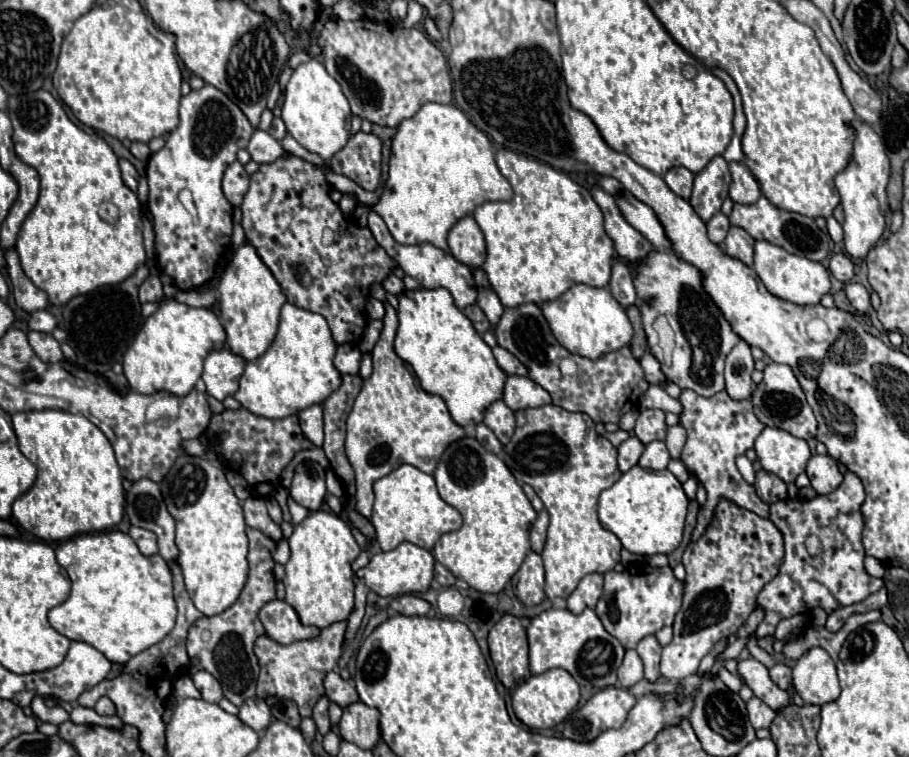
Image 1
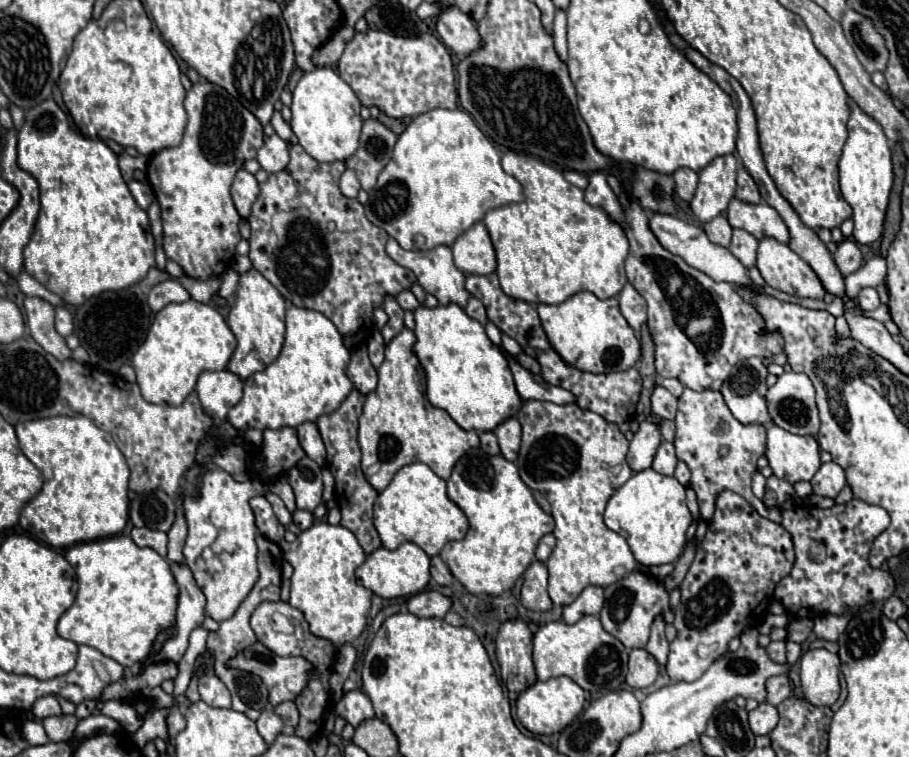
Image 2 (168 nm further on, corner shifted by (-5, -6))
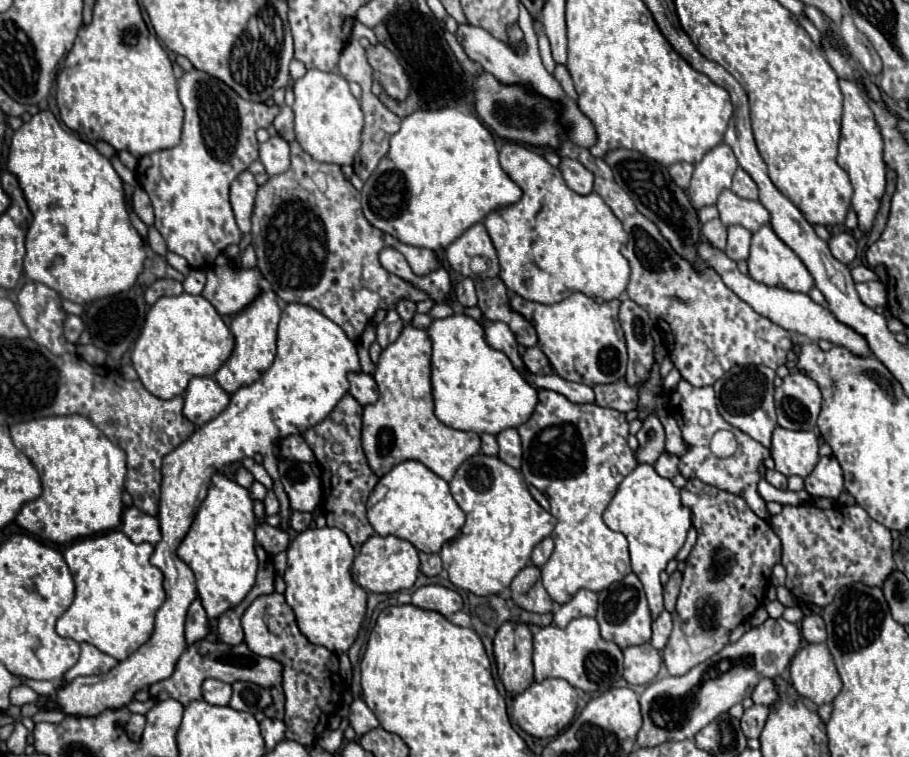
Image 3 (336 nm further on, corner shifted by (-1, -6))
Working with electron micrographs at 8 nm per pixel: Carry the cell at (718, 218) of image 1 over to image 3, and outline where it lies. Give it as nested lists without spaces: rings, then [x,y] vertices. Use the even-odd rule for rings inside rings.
[[[712,219],[708,223],[702,225],[702,235],[706,237],[706,241],[716,247],[716,249],[724,249],[726,247],[726,225],[722,225],[720,219]]]

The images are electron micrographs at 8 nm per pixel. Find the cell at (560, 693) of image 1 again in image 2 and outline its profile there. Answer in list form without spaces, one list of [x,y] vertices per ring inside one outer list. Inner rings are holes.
[[[552,677],[548,681],[536,681],[522,691],[516,700],[516,715],[520,723],[534,735],[552,735],[562,731],[584,707],[584,691],[570,677]]]

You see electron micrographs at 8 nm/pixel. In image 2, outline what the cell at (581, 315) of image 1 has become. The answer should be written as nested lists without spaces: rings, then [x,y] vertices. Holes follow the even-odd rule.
[[[580,291],[560,305],[538,305],[538,315],[550,345],[572,367],[592,373],[612,373],[630,369],[640,357],[640,341],[622,317],[616,297],[598,299],[590,291]]]

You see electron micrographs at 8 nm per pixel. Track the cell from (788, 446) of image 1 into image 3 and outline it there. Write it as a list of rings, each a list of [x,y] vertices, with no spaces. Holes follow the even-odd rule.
[[[776,427],[772,435],[772,459],[776,463],[776,471],[788,477],[808,477],[820,459],[816,433]]]

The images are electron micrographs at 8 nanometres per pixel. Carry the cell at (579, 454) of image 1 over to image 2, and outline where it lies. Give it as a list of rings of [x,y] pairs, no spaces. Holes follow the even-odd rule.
[[[526,401],[516,413],[516,419],[522,425],[522,447],[516,459],[520,479],[530,489],[546,495],[546,499],[552,505],[552,517],[556,521],[556,527],[554,527],[556,547],[550,559],[546,561],[546,567],[550,573],[548,595],[554,605],[570,605],[584,587],[588,585],[608,587],[616,583],[618,579],[624,579],[626,575],[630,575],[638,565],[626,539],[610,531],[602,519],[604,507],[610,495],[632,477],[632,469],[626,463],[628,441],[620,433],[618,425],[608,423],[604,417],[592,411],[584,411],[574,403],[554,405],[546,401]]]

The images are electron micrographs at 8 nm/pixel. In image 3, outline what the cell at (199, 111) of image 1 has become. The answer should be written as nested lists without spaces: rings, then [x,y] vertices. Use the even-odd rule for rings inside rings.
[[[198,69],[184,71],[182,79],[178,81],[178,95],[184,105],[182,141],[172,149],[162,149],[162,151],[144,155],[138,161],[136,179],[152,201],[154,215],[156,215],[154,227],[164,237],[168,249],[182,255],[190,267],[210,269],[214,267],[214,259],[218,257],[218,253],[222,253],[232,243],[240,243],[242,239],[242,233],[234,221],[234,213],[228,201],[228,189],[230,189],[230,183],[242,171],[246,171],[254,159],[258,159],[256,131],[264,125],[272,125],[274,117],[280,111],[280,105],[250,103],[220,79]]]

